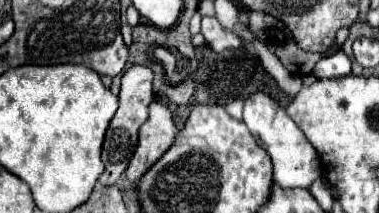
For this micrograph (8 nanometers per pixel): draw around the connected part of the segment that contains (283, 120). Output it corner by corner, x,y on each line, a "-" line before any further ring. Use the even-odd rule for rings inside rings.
256,92
244,102
244,124
256,142
268,152
276,184
282,188
308,188
316,178
322,176
322,160
314,146
308,142
296,122
286,114
286,110
264,92

